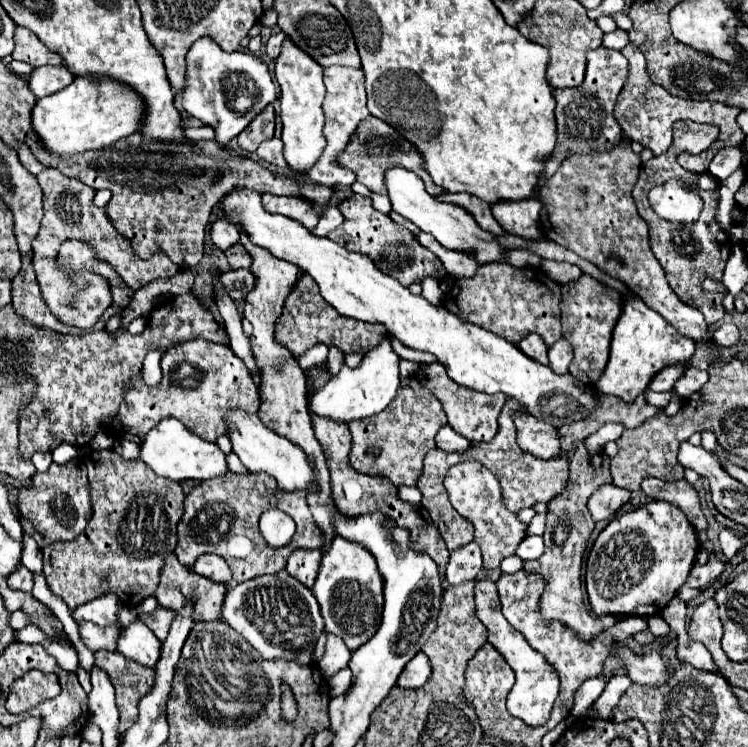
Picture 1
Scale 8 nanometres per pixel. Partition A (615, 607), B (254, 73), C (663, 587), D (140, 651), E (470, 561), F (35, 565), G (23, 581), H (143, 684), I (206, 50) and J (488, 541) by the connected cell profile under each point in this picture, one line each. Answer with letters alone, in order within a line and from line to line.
A C
B I
D
E
F
G
H
J

